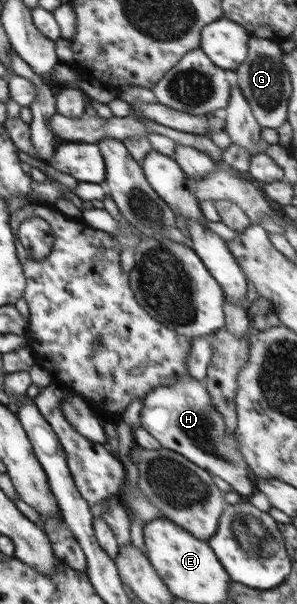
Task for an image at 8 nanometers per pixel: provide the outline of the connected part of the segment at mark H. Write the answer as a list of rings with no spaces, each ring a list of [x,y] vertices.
[[[187,376],[170,386],[157,386],[143,399],[141,426],[160,442],[161,446],[193,462],[196,466],[219,476],[243,498],[256,492],[252,474],[233,434],[227,434],[223,416],[213,405],[203,380]]]

